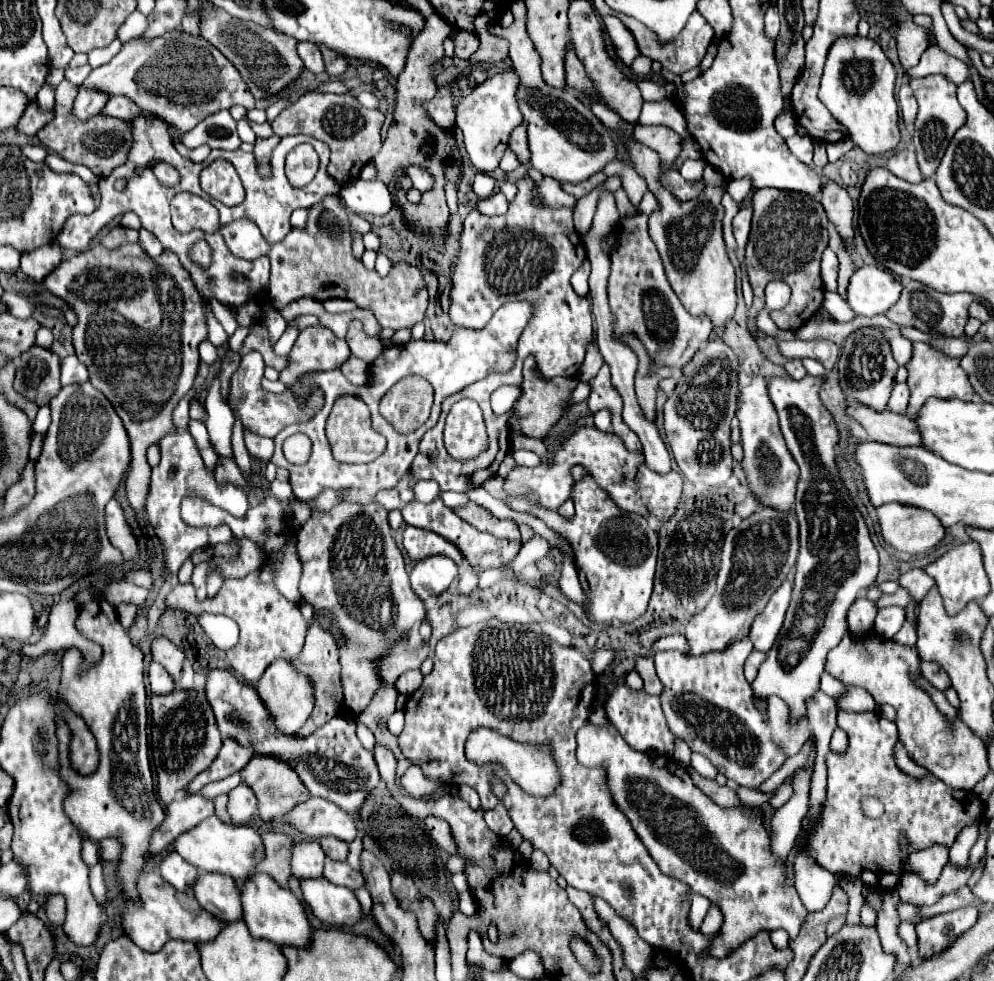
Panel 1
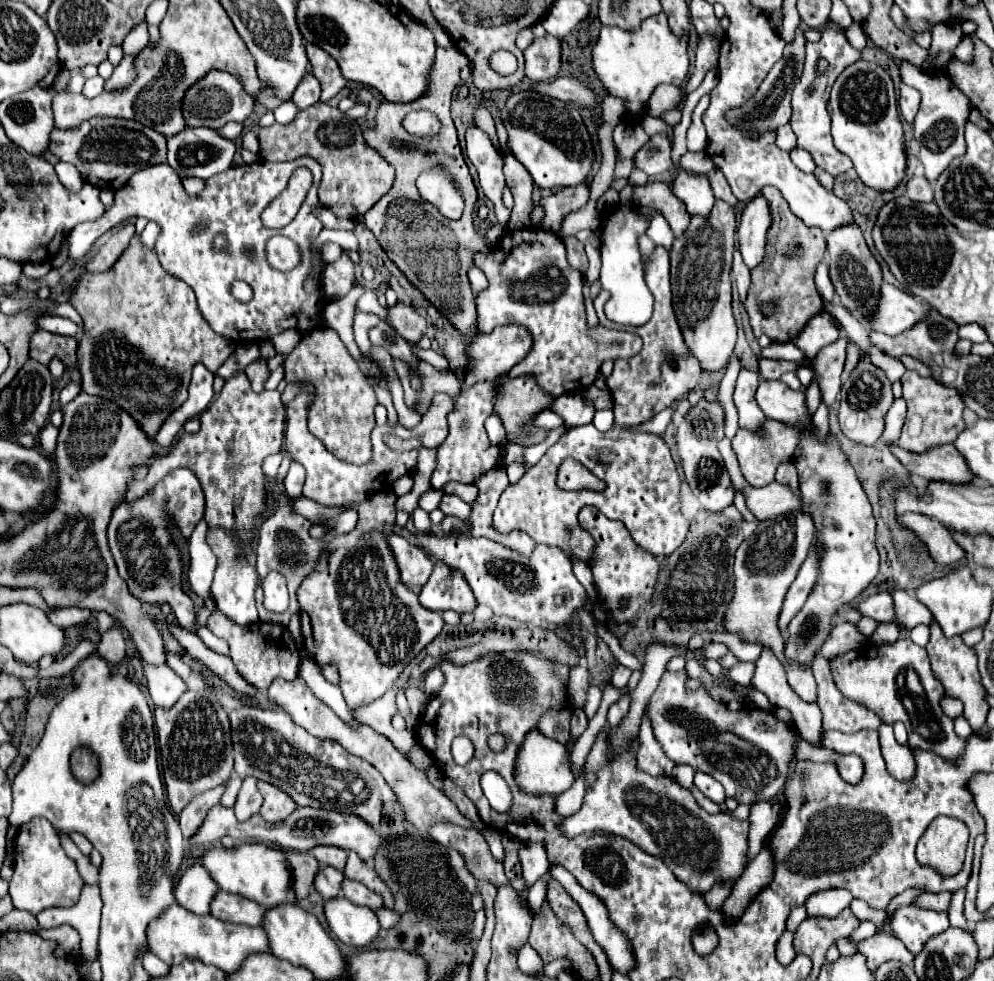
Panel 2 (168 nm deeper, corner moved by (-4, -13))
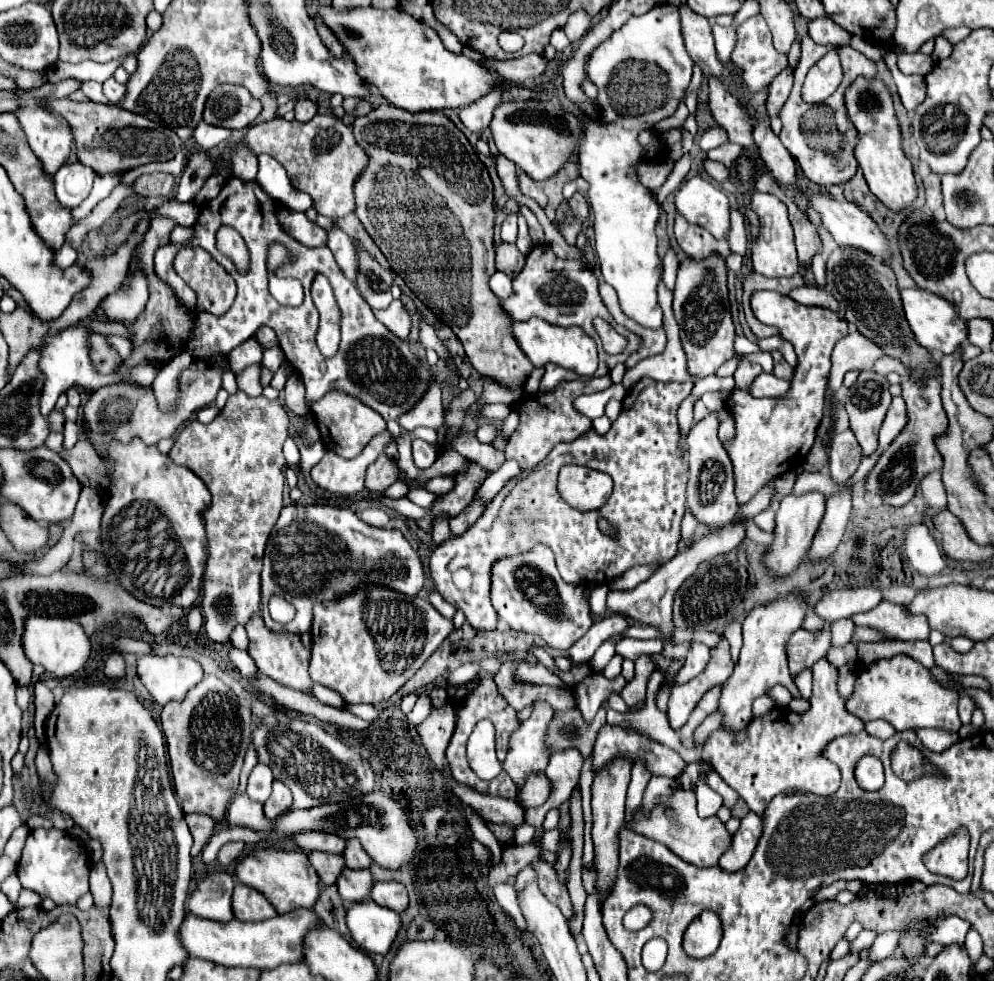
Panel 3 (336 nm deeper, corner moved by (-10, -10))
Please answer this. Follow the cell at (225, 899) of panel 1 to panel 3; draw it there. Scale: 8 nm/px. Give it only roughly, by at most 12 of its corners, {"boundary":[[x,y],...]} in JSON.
{"boundary":[[236,883],[232,911],[238,921],[264,921],[276,909],[258,893]]}

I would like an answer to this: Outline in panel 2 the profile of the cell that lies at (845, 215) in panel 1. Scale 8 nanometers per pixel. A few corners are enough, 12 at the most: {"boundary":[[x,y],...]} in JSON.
{"boundary":[[856,224],[826,234],[842,306],[868,322],[882,268]]}

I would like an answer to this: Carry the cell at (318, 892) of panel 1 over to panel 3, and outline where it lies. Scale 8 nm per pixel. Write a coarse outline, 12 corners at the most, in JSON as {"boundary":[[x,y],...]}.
{"boundary":[[366,899],[346,907],[362,951],[386,955],[400,915]]}

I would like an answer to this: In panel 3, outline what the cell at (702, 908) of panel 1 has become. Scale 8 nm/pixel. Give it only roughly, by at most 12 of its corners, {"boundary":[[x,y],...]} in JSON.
{"boundary":[[752,811],[734,835],[720,867],[734,873],[748,865],[762,837],[764,817]]}

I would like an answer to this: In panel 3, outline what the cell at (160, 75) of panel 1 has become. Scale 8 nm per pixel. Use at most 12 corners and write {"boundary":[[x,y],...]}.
{"boundary":[[226,83],[208,95],[204,121],[244,129],[260,101],[246,87]]}

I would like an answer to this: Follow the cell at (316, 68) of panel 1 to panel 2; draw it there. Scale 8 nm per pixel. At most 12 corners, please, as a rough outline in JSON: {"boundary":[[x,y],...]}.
{"boundary":[[312,74],[298,84],[292,102],[298,110],[316,104],[320,82]]}

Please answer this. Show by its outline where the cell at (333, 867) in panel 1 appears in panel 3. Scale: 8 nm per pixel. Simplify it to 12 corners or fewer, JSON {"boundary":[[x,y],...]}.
{"boundary":[[374,881],[370,899],[402,913],[406,889],[394,881]]}

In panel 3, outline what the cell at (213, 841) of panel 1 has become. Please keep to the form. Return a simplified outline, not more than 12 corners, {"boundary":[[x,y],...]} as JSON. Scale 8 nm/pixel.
{"boundary":[[256,849],[236,879],[278,913],[310,909],[318,875],[306,851]]}

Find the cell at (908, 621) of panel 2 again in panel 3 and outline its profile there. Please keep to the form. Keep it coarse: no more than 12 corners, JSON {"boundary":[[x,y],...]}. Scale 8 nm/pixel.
{"boundary":[[882,601],[852,621],[890,639],[928,639],[924,615]]}

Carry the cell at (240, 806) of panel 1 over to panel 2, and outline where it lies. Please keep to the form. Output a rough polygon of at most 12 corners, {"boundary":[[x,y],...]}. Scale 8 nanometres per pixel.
{"boundary":[[244,778],[234,812],[248,820],[262,806],[256,778]]}

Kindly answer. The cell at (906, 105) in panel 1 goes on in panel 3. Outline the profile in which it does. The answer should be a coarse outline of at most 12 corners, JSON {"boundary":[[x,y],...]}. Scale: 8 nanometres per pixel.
{"boundary":[[892,51],[884,55],[898,95],[908,111],[926,99],[926,81],[904,75]]}

